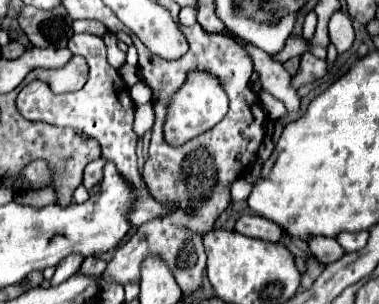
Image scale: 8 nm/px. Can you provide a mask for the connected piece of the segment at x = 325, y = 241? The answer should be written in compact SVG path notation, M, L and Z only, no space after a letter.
M312 238L310 250L322 264L332 264L346 254L344 248L334 238Z

